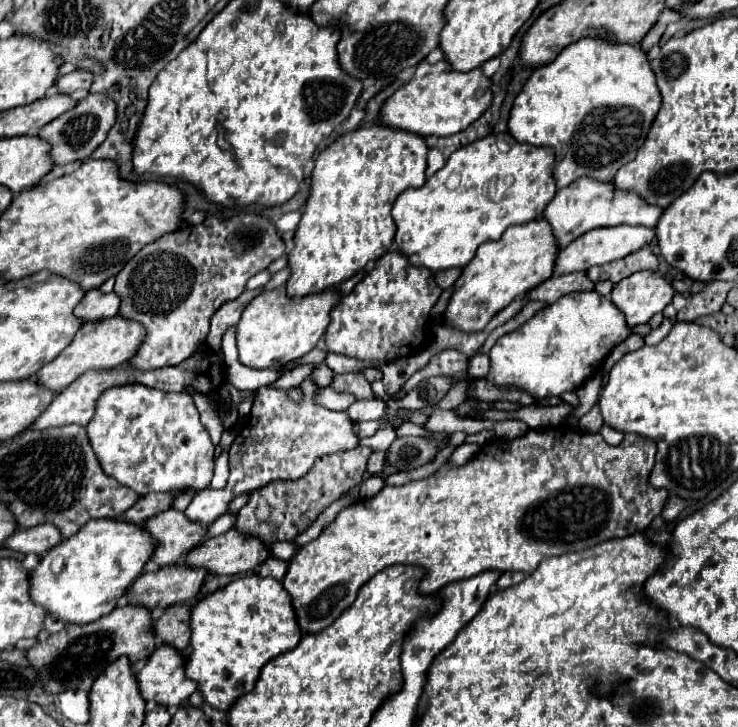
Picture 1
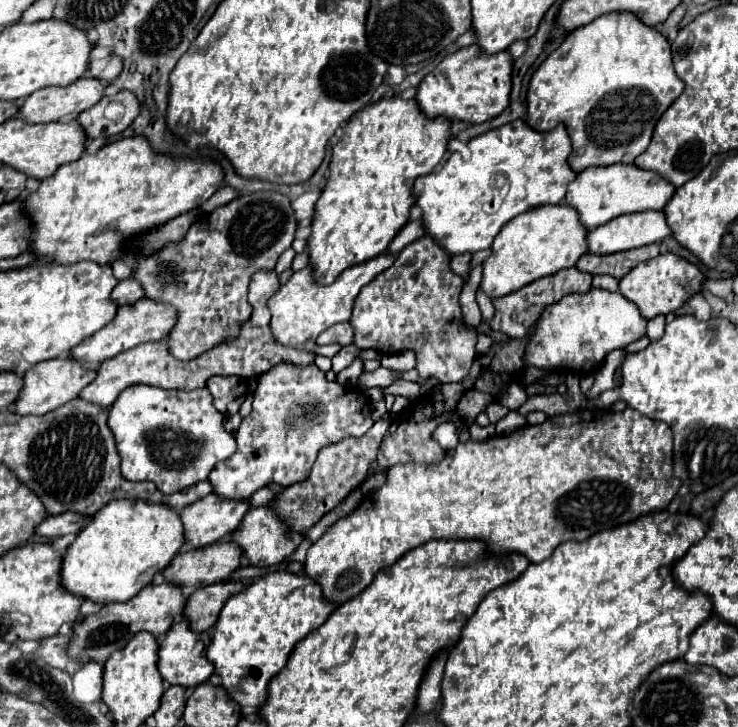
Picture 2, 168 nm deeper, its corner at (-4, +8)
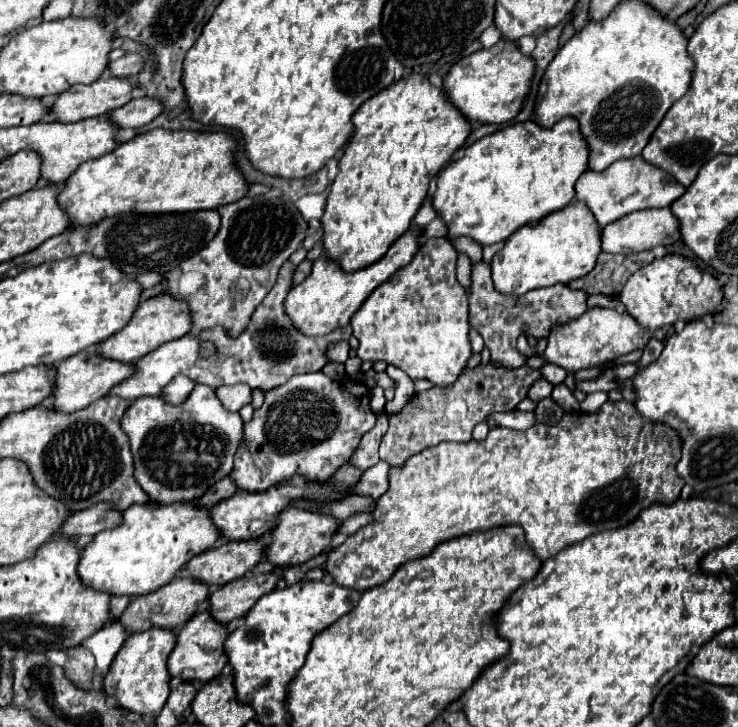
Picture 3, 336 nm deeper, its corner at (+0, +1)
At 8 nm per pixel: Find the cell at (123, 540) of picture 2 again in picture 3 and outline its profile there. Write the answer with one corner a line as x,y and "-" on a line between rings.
192,503
132,505
124,511
124,523
116,529
106,529
82,551
78,565
80,579
94,589
112,595
146,595
170,583
174,575
194,557
220,539
220,529
214,525
210,511

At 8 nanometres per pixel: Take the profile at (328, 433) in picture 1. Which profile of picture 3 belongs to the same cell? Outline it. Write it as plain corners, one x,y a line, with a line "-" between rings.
318,373
296,375
288,383
268,391
264,395
264,405
254,411
254,417
244,425
244,443
240,445
234,461
234,471
230,473
236,485
244,491
264,491
276,483
290,479
292,475
306,475
310,481
326,481
338,467
350,461
352,453
356,451
362,435
370,431
376,423
376,415
370,409
370,389
350,377
332,379

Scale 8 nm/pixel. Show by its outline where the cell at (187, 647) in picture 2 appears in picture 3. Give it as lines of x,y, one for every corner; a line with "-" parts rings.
202,611
194,615
184,629
176,637
176,647
172,655
168,657
168,671
172,677
180,677
182,681
194,681
194,683
208,683
216,675
222,673
224,665
228,663
228,657
224,655
224,641
228,637
228,629
224,623
216,623
208,611

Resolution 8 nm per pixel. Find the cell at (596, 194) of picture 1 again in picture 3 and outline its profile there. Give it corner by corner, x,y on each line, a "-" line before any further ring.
640,155
636,159
620,159
620,163
612,163
612,167
598,173
586,171
576,183
576,199
590,207
600,227
606,227
608,223
640,209
670,207
680,195
684,195
684,191
686,189
680,187
672,175
660,171
660,167
652,167

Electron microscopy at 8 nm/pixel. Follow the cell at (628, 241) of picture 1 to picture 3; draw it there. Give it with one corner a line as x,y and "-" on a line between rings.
670,209
634,211
602,229
602,251
646,251
680,239
676,215

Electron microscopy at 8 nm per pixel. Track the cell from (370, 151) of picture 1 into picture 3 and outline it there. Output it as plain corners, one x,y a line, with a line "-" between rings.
412,73
376,93
354,113
352,123
356,133
338,161
340,171
330,185
326,211
322,215
324,255
336,259
344,271
358,271
376,263
388,247
410,229
410,221
428,193
430,179
450,161
454,151
460,149
470,135
468,119
444,99
442,87
434,87
422,73

